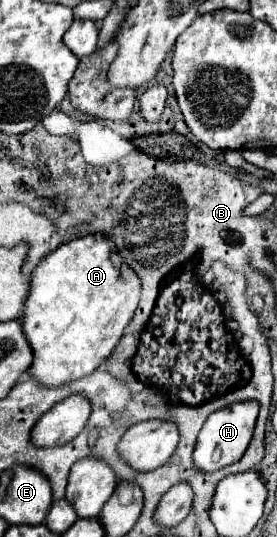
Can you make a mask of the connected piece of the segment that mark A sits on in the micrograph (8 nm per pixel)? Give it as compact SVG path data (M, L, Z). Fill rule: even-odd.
M86 235L48 253L32 271L30 291L24 301L24 311L18 319L26 341L32 347L34 359L28 373L34 383L42 387L62 387L66 383L74 383L96 371L118 345L138 307L140 279L124 261L116 259L114 251L116 245L104 235Z

